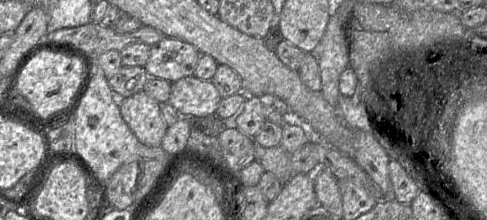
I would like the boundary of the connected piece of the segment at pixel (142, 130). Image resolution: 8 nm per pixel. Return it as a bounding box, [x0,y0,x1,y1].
[119,91,168,147]

